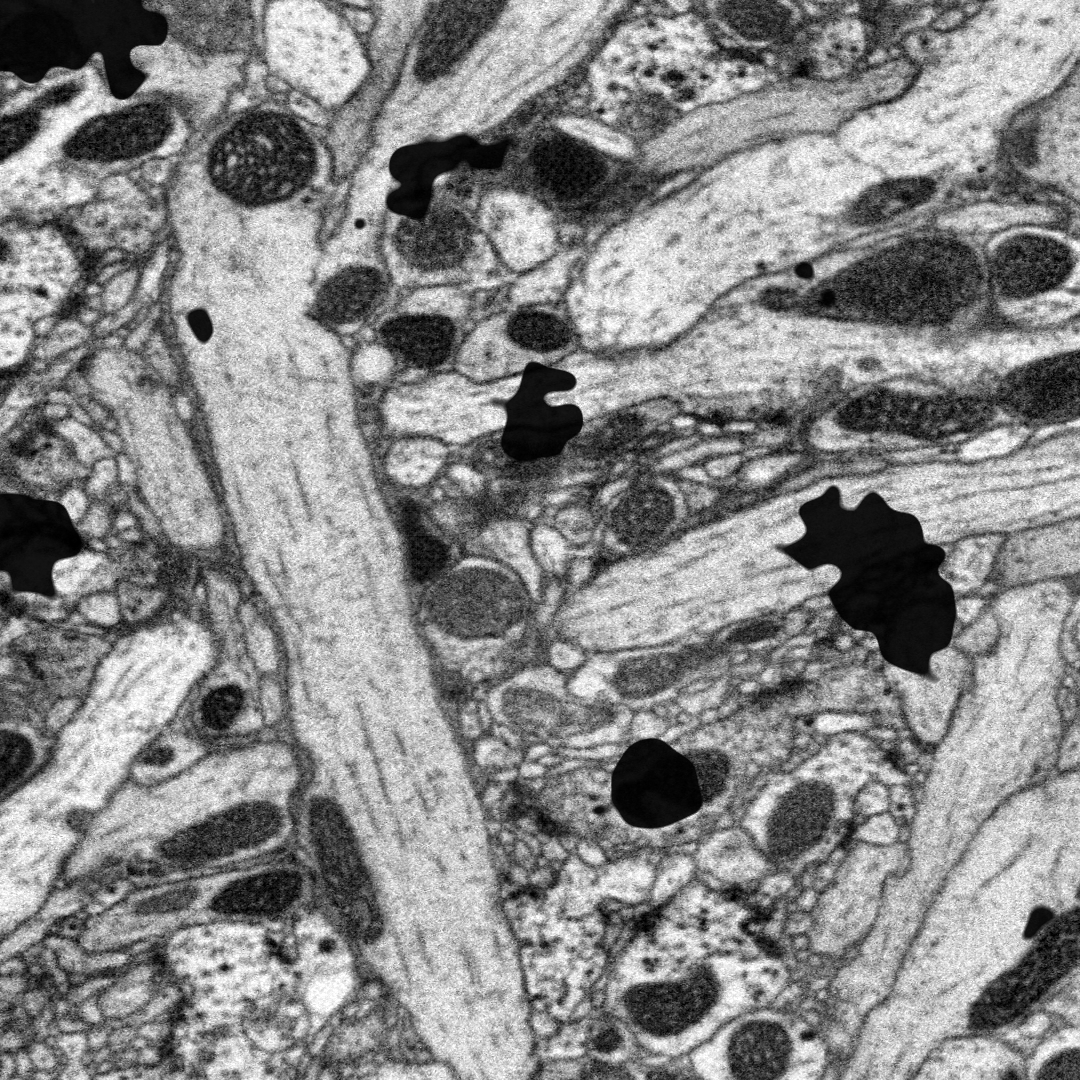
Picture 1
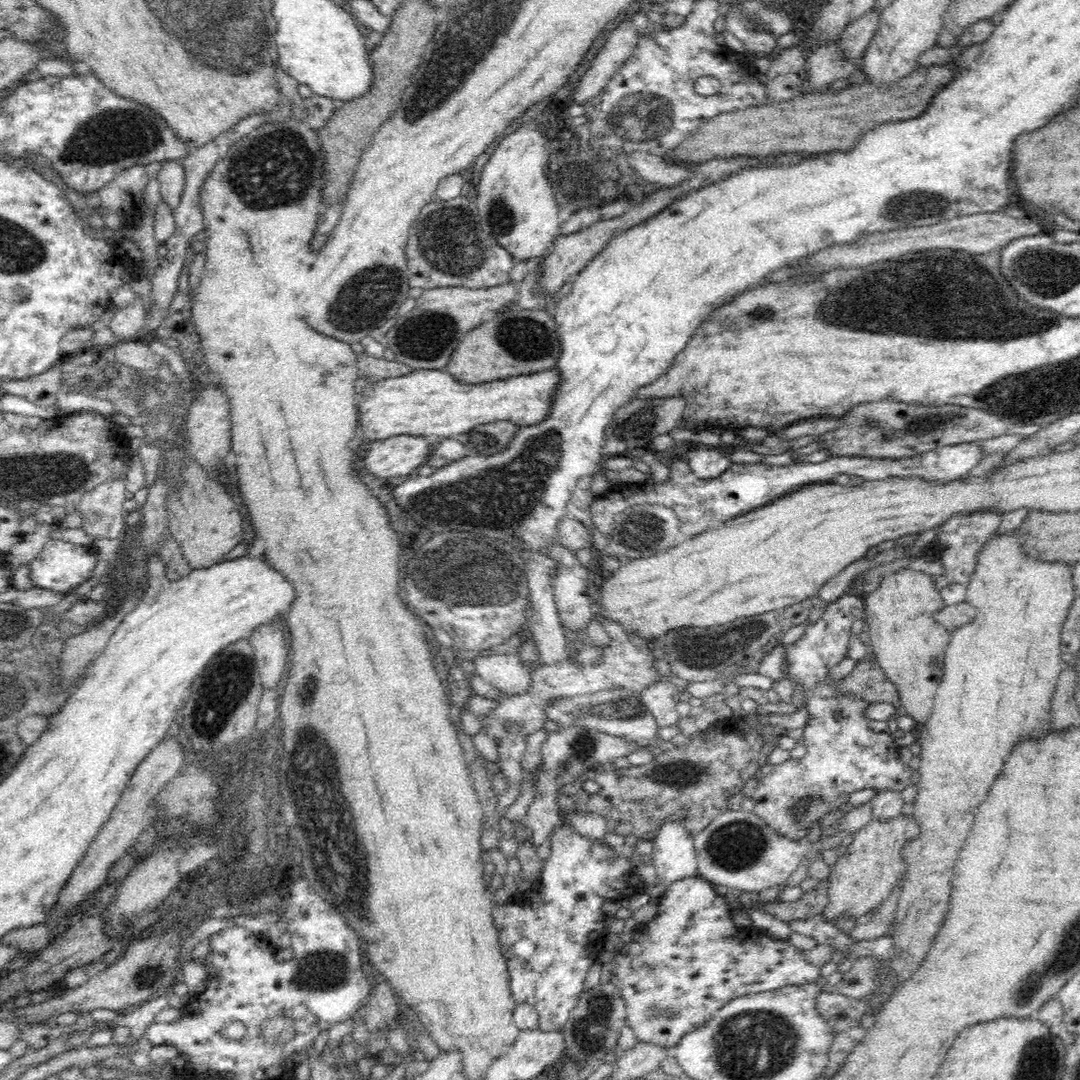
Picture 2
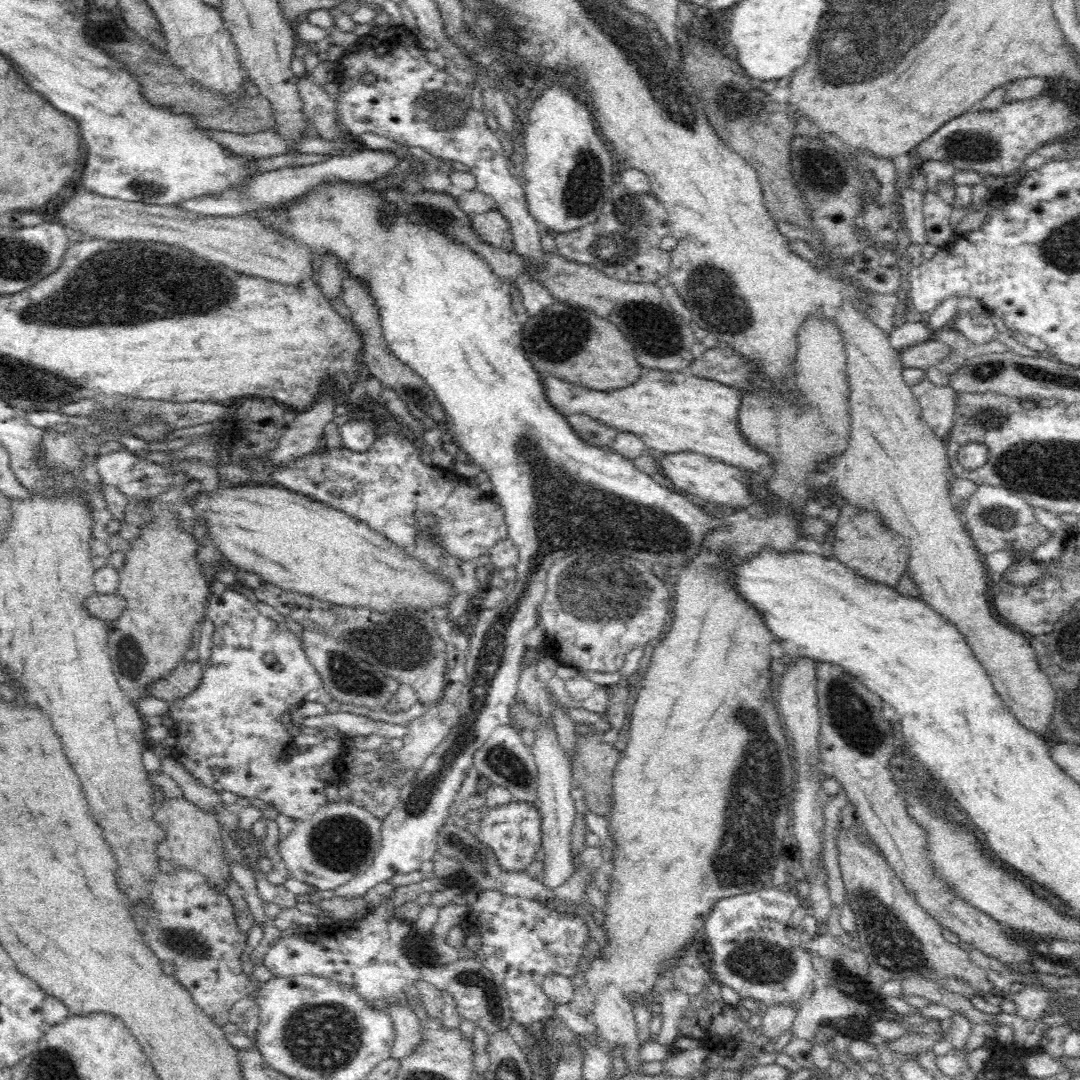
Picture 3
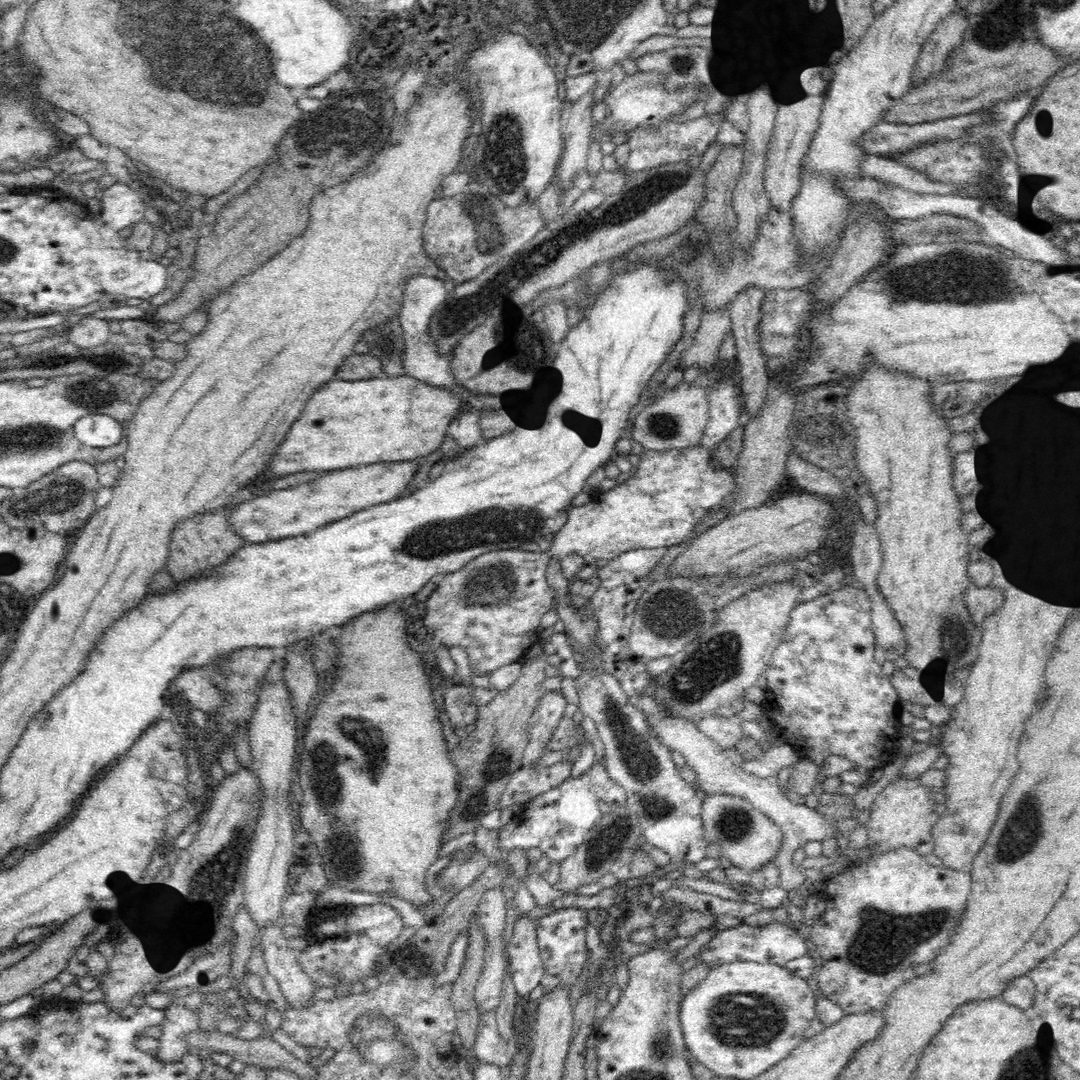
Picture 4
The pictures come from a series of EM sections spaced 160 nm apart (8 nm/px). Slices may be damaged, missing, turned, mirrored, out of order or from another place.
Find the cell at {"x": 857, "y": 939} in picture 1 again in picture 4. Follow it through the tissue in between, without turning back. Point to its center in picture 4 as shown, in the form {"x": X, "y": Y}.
{"x": 902, "y": 818}

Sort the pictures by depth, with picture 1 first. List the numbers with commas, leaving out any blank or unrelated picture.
1, 2, 3, 4

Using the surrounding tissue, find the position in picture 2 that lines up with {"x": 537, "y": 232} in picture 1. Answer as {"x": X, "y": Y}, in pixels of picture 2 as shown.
{"x": 537, "y": 241}

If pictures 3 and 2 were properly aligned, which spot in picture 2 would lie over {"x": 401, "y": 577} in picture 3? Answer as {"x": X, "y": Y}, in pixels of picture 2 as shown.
{"x": 681, "y": 582}

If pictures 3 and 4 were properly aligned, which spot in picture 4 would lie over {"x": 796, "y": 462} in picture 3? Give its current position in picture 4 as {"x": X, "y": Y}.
{"x": 294, "y": 452}

